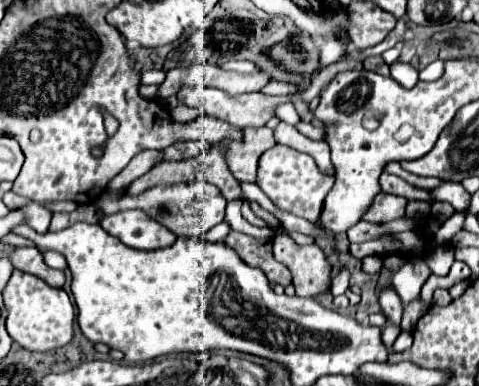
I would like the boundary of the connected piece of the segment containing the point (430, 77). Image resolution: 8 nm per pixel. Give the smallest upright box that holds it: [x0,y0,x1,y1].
[419,59,447,81]

